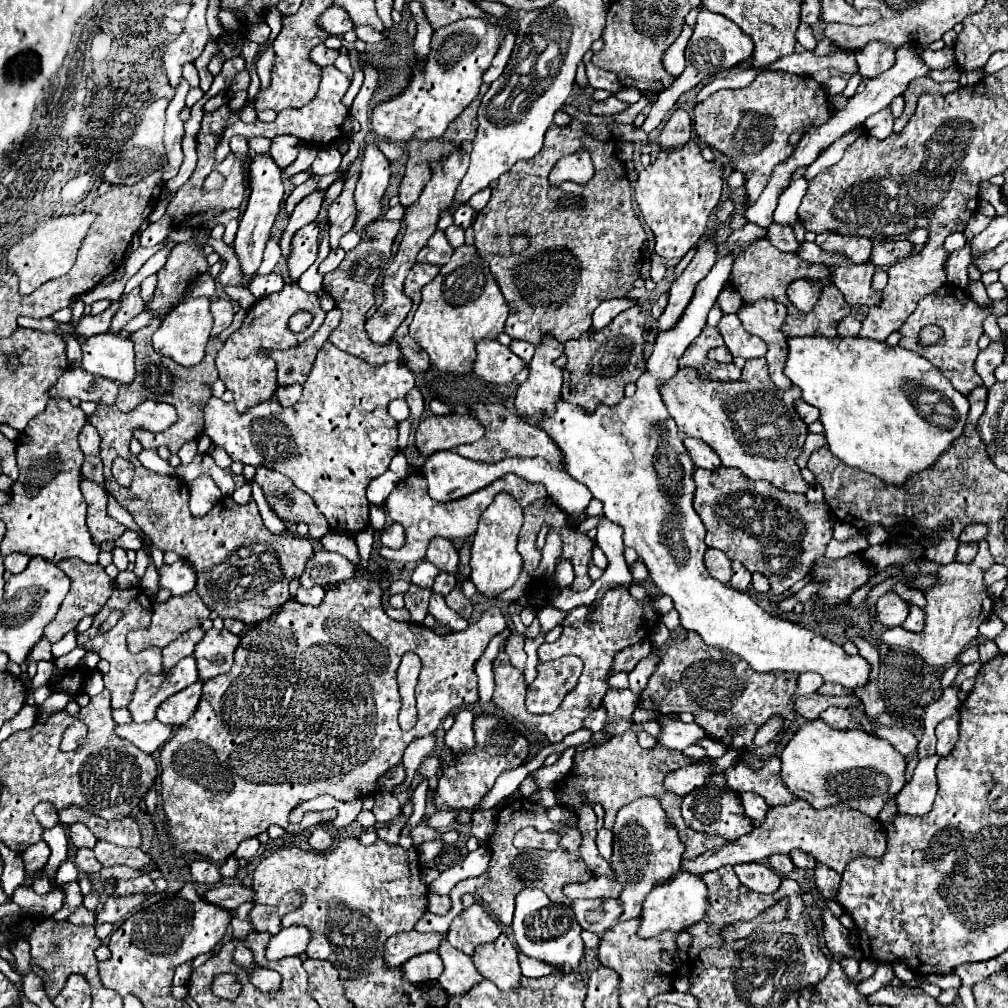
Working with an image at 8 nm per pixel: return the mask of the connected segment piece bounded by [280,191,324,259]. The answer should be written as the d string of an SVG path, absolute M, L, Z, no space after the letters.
M316 191L308 195L294 209L294 213L292 213L292 217L288 221L288 227L284 229L284 235L280 239L280 249L282 249L282 257L284 259L288 259L288 249L290 249L292 235L300 227L304 227L304 225L308 225L308 223L312 223L316 219L316 215L320 211L320 205L322 205L322 195L324 195L324 191Z

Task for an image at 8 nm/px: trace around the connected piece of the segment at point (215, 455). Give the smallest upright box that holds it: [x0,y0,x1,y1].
[210,447,233,469]

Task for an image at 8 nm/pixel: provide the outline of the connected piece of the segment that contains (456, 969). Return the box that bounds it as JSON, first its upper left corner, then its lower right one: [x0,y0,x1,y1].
[438,939,484,997]

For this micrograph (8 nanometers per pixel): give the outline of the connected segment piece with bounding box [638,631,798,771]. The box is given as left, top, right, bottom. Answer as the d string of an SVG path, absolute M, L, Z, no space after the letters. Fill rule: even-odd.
M682 631L678 637L670 639L664 655L656 665L656 671L640 695L638 705L664 715L670 713L670 707L672 713L692 713L696 725L700 725L710 739L720 741L726 749L738 751L740 755L736 761L748 765L754 771L760 771L760 765L764 765L764 761L776 753L782 733L796 721L790 707L792 697L796 695L796 683L798 675L788 675L786 671L752 671L752 667L748 667L748 663L744 663L744 659L738 655L720 651L718 647L708 647L696 633ZM774 715L784 719L780 733L768 745L756 747L756 731Z

